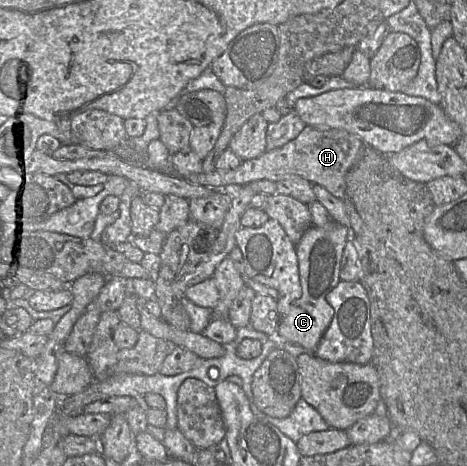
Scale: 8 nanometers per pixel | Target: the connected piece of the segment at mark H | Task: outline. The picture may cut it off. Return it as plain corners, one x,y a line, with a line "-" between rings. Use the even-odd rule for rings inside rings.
306,125
301,133
284,146
265,151
261,156
242,161
233,170
218,170
210,173
199,173
187,176
189,182
211,186
215,190
231,190
253,181
268,179
279,181
285,178
300,176
312,184
323,186
335,197
345,199
346,181
348,171
357,163
366,144
357,135
344,129
320,129

